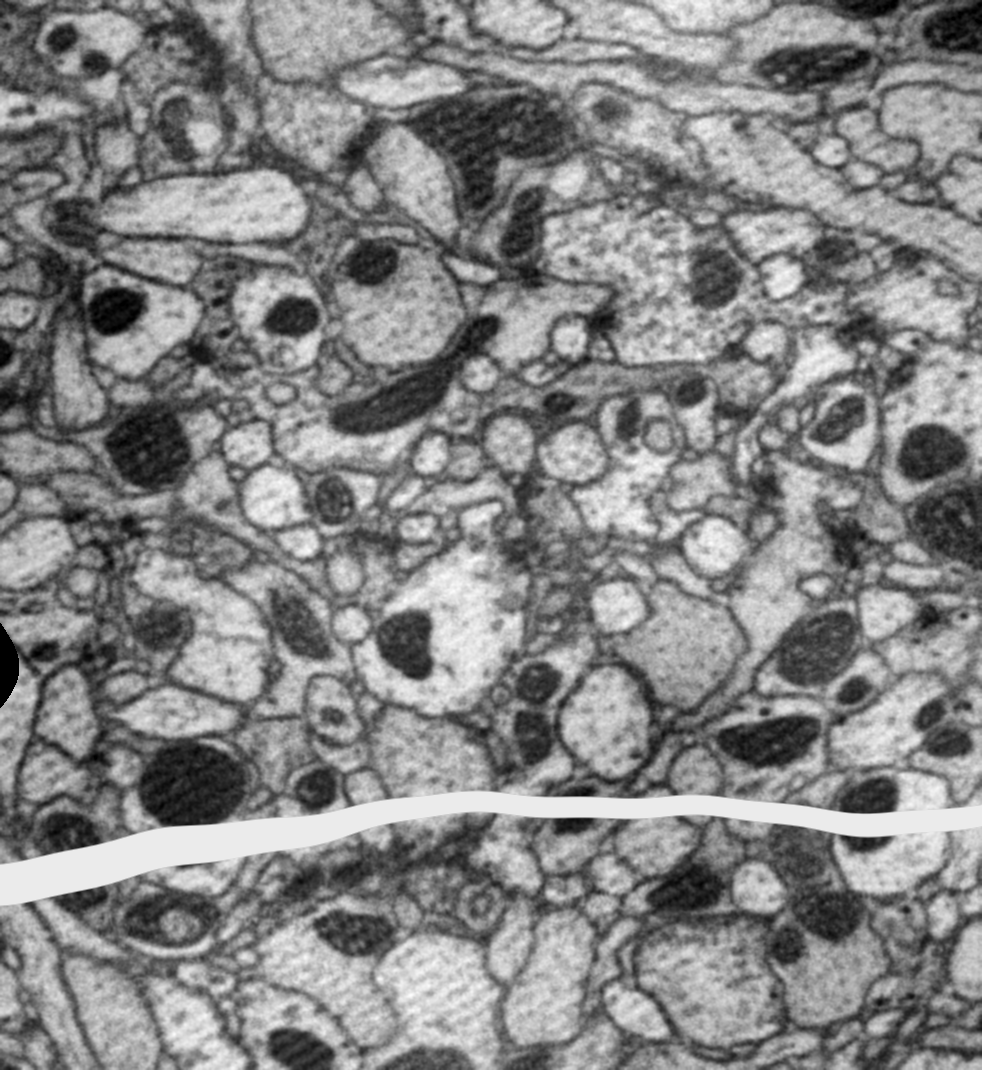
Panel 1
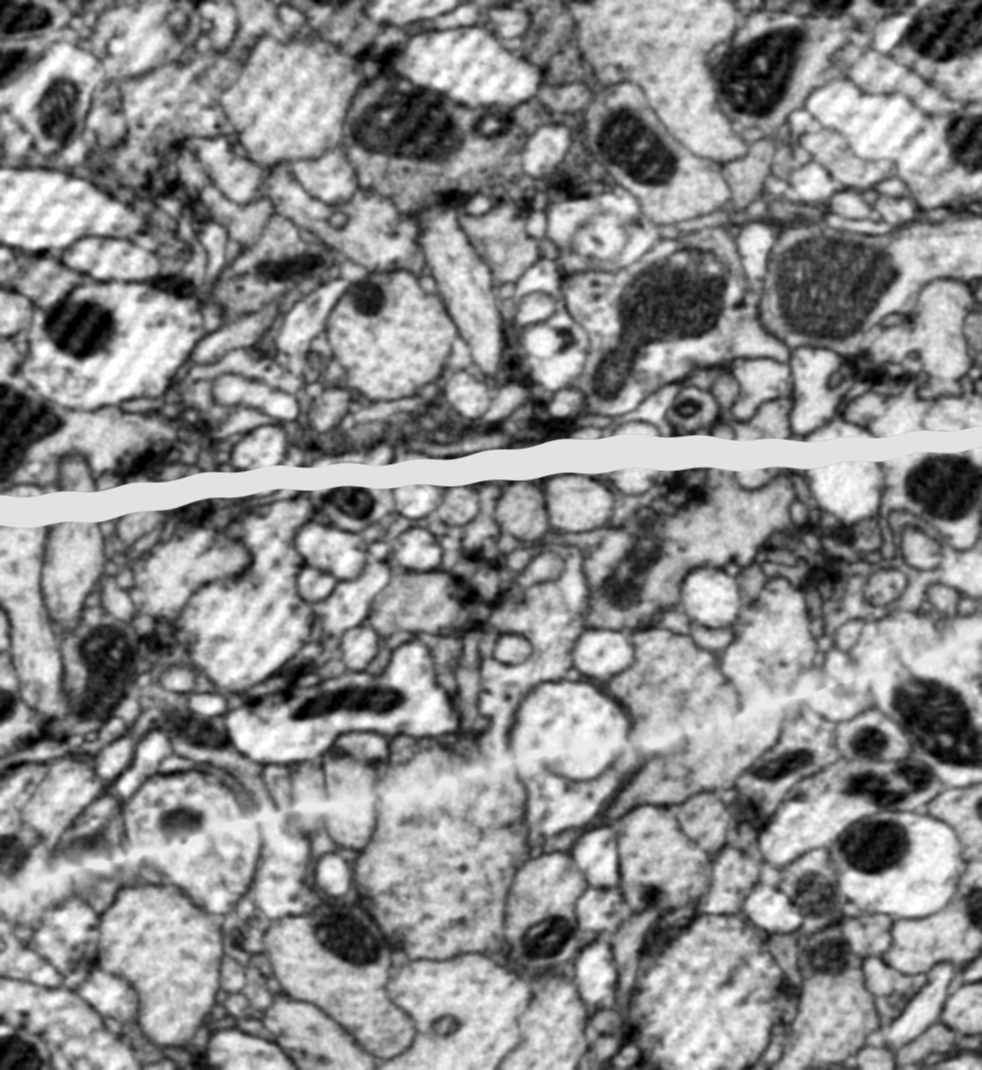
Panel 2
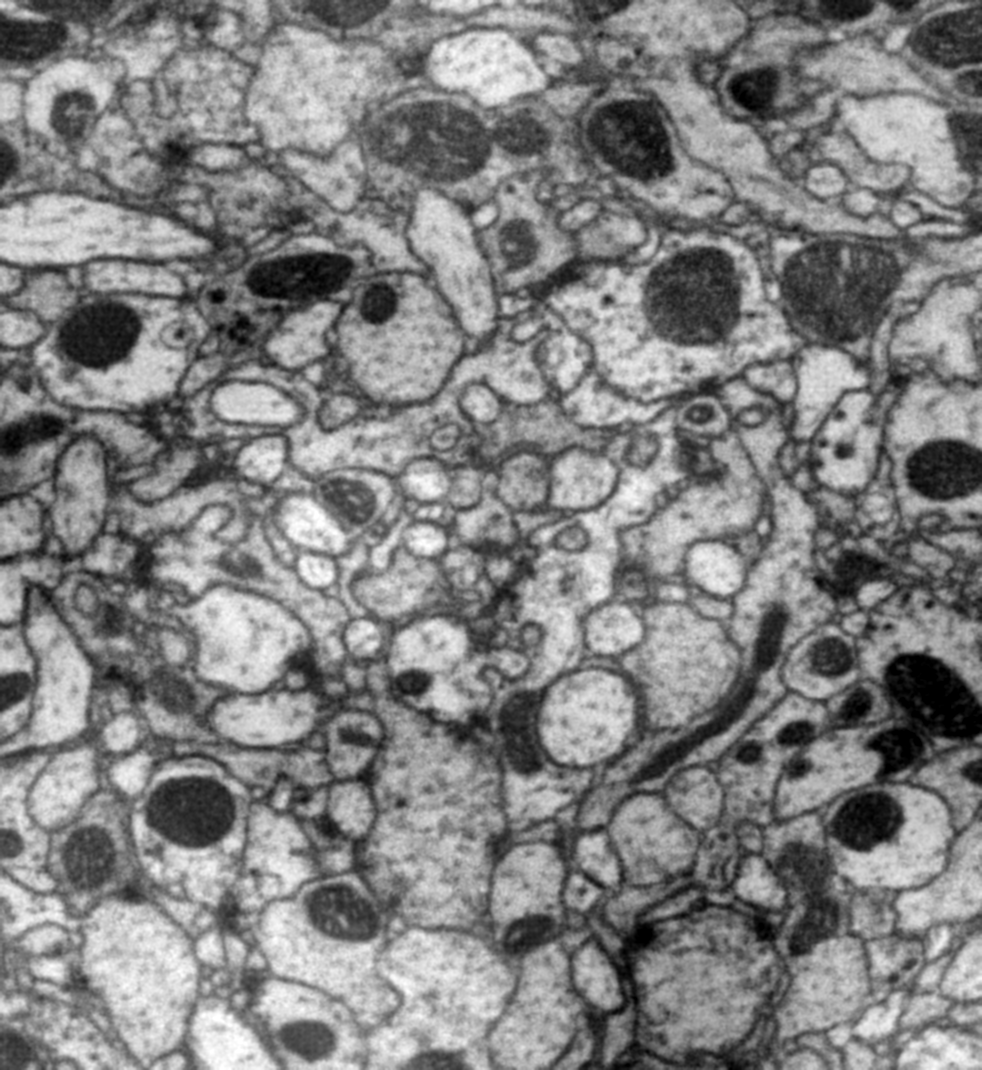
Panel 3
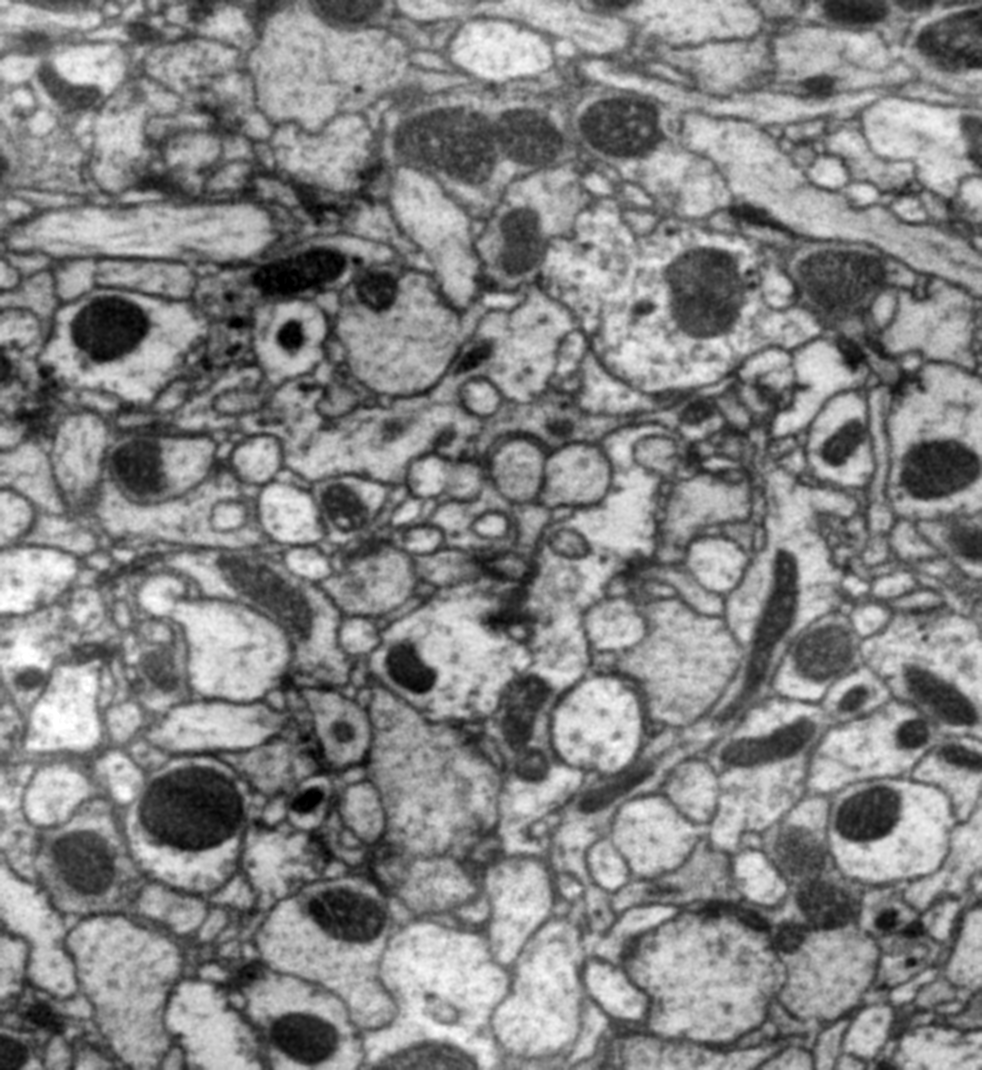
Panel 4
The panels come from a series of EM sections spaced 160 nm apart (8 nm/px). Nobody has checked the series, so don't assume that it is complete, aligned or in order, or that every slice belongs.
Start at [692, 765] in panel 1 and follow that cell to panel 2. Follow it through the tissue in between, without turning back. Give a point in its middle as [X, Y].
[704, 818]

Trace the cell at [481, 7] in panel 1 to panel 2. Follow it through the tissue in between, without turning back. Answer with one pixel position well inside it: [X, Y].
[469, 66]

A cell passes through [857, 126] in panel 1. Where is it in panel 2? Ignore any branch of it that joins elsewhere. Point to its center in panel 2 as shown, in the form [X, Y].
[827, 148]

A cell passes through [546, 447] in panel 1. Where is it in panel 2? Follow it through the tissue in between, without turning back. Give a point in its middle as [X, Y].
[574, 503]

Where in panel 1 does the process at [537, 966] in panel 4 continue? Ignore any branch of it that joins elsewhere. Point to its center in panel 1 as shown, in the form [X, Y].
[544, 1009]

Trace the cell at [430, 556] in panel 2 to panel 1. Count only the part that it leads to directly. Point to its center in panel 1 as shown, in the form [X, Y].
[418, 529]

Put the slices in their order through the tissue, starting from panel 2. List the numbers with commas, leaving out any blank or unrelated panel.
2, 3, 4, 1

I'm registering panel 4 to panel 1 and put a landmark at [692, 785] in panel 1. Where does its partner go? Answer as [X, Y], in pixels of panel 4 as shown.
[693, 794]

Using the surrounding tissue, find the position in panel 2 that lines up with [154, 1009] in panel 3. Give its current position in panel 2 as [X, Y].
[163, 1010]

